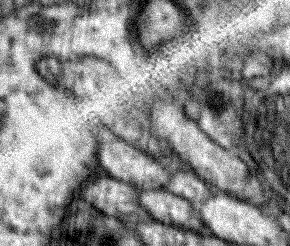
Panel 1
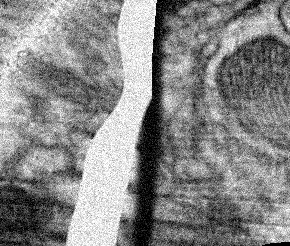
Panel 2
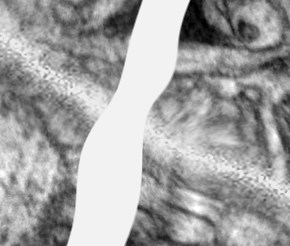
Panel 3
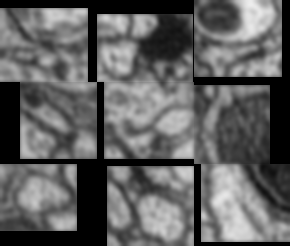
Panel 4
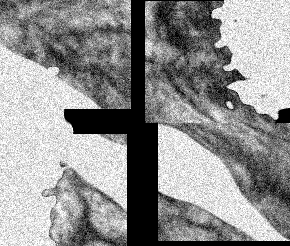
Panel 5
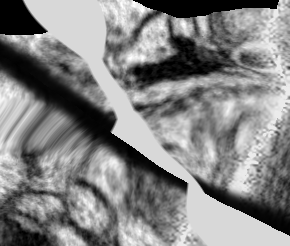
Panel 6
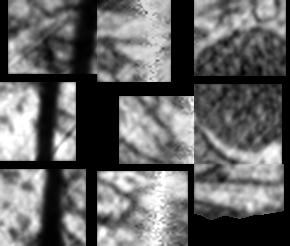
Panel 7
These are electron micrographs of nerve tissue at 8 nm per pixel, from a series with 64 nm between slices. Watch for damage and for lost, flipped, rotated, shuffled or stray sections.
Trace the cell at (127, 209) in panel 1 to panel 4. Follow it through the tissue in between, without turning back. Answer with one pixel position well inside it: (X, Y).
(38, 195)

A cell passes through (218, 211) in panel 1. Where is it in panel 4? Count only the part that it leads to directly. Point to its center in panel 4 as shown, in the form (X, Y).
(155, 214)

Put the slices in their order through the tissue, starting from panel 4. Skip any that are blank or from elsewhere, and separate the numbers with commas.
4, 2, 6, 3, 7, 5, 1

